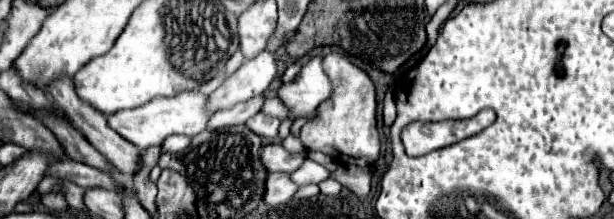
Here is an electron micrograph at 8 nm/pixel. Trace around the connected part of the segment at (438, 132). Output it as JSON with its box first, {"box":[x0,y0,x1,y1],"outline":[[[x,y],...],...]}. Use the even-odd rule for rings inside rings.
{"box":[400,109,496,157],"outline":[[[482,109],[476,117],[462,119],[462,121],[412,121],[408,123],[400,137],[410,157],[418,157],[430,153],[434,149],[442,149],[446,145],[454,145],[466,137],[472,137],[492,125],[496,119],[492,109]]]}

